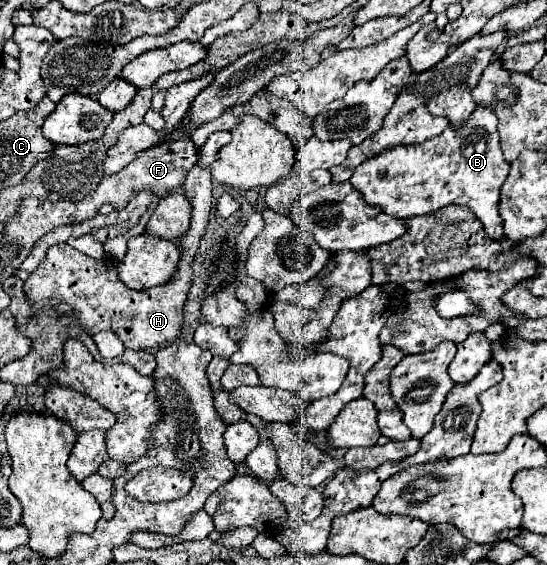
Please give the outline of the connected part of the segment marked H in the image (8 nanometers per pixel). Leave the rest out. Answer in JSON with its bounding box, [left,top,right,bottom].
[24,165,212,351]

